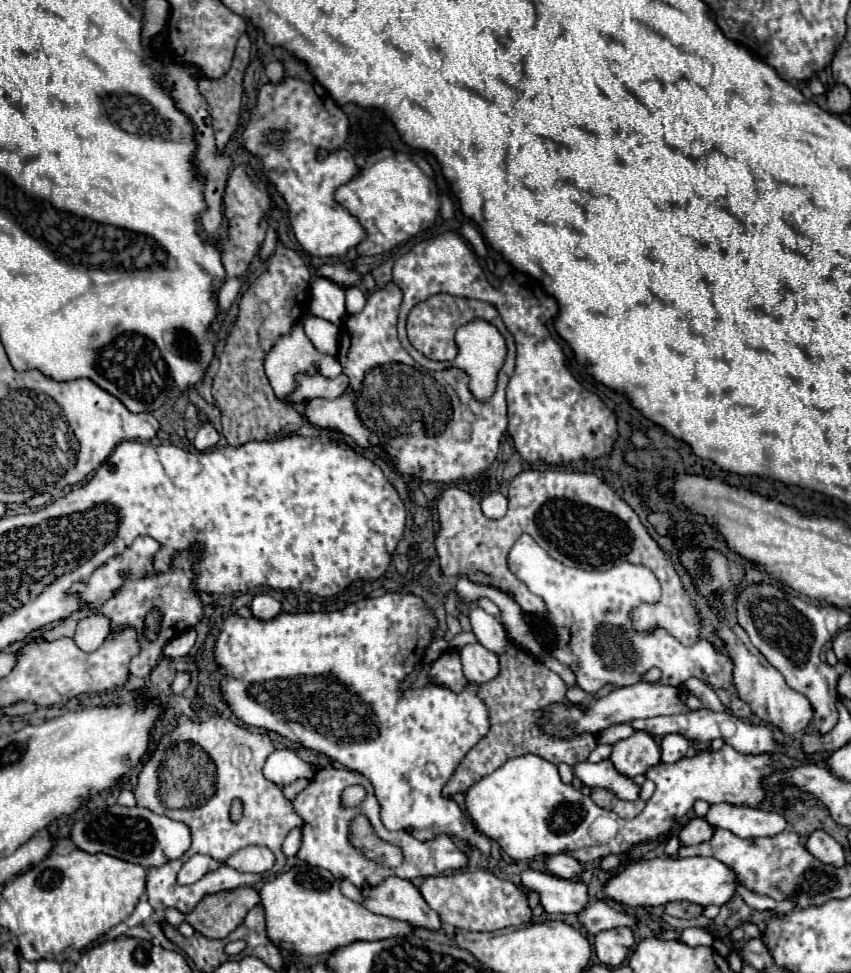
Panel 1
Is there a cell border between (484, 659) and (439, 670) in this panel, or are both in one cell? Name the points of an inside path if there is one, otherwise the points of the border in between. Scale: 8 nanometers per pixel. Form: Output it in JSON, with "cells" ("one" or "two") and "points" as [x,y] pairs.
{"cells":"two","points":[[459,653],[460,660],[462,661],[464,676],[466,677],[466,680],[468,680],[469,685]]}

